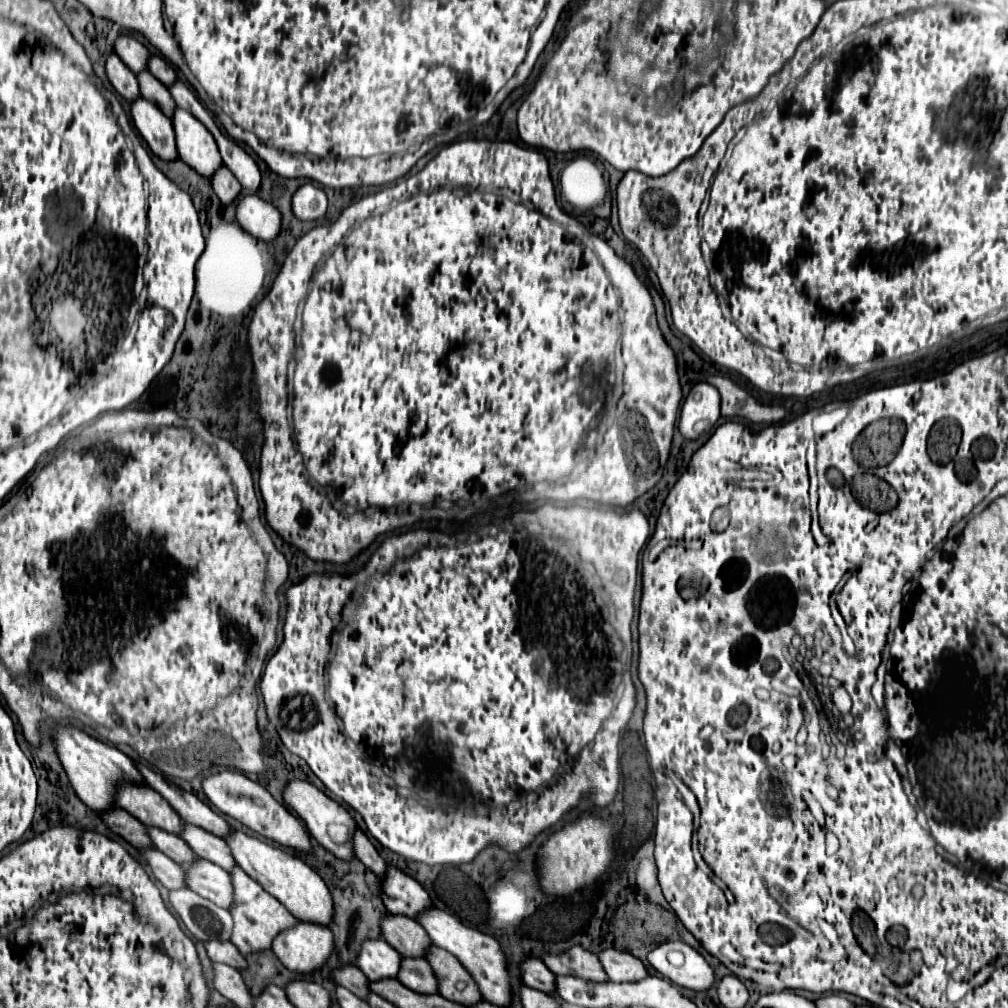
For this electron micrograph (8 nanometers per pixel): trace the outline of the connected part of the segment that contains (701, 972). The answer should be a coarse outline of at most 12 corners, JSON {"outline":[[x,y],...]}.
{"outline":[[684,941],[650,951],[656,971],[680,987],[708,991],[714,969]]}

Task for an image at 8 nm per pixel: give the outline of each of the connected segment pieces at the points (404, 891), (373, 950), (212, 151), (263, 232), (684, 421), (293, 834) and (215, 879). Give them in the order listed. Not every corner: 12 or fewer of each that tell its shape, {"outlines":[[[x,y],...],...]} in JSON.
{"outlines":[[[388,867],[382,899],[392,915],[432,909],[410,875]],[[384,939],[364,941],[358,967],[370,981],[398,979],[402,955]],[[176,109],[180,159],[212,179],[222,165],[216,141],[188,111]],[[256,195],[238,201],[236,217],[256,239],[274,241],[280,211]],[[696,383],[680,411],[686,439],[708,433],[720,417],[720,393]],[[244,773],[202,783],[228,817],[294,851],[312,851],[290,809]],[[198,859],[186,869],[188,887],[222,909],[234,901],[222,867]]]}

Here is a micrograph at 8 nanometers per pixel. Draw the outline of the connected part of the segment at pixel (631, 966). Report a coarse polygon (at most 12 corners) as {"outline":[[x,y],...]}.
{"outline":[[606,949],[598,955],[610,981],[634,983],[648,977],[630,953]]}

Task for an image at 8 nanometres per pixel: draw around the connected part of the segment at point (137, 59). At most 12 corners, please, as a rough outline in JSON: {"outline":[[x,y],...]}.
{"outline":[[130,35],[114,51],[132,73],[148,67],[150,51]]}

